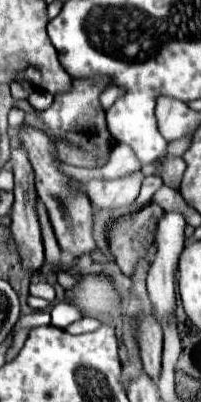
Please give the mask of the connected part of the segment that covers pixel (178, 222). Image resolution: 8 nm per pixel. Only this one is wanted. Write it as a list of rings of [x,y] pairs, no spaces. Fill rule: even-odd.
[[[165,213],[163,219],[157,225],[157,237],[155,237],[155,259],[151,263],[151,273],[147,275],[147,293],[151,297],[151,305],[155,307],[155,319],[159,323],[175,323],[175,273],[177,273],[177,261],[179,253],[185,247],[185,219],[181,213]]]

